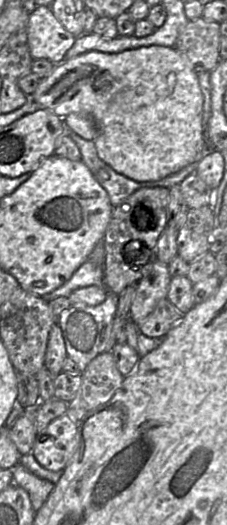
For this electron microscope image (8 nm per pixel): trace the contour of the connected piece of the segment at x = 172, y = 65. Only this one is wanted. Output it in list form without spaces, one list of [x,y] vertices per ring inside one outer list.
[[[151,45],[136,49],[124,50],[118,53],[88,51],[72,59],[56,64],[46,78],[42,78],[31,98],[44,109],[54,112],[61,118],[70,113],[80,113],[91,116],[97,125],[97,135],[93,140],[99,158],[117,173],[137,182],[157,181],[180,171],[185,166],[198,161],[209,150],[207,149],[204,130],[202,127],[203,96],[199,85],[198,73],[194,70],[189,59],[173,47]]]

